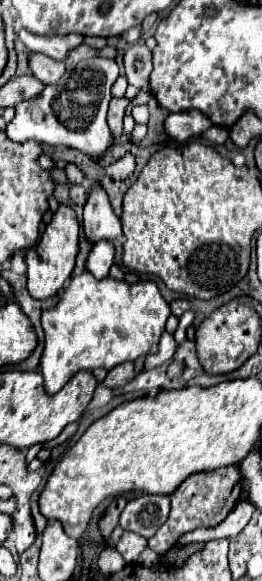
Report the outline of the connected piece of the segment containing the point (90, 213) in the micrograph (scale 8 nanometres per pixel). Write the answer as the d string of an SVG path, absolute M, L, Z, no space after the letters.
M92 188L84 206L84 234L90 244L100 240L116 240L122 236L120 218L112 212L108 196L102 188Z

